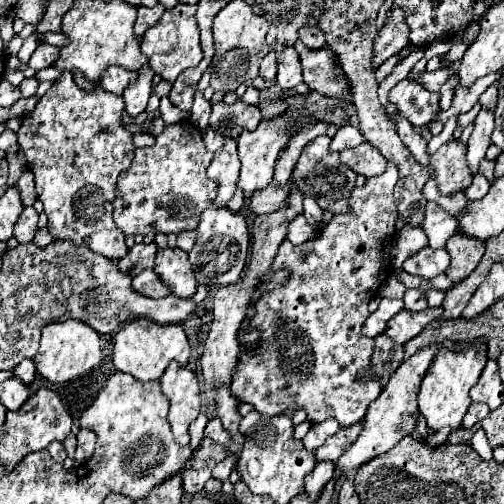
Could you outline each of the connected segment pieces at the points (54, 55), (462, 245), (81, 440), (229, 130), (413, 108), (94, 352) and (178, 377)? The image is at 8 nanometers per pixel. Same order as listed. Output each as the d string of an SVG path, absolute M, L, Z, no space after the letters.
M41 43L37 45L35 53L31 55L31 61L29 61L29 67L33 69L47 69L47 67L53 67L53 63L59 59L59 49L53 47L53 45L47 45L47 43Z
M455 233L449 241L447 241L447 251L451 255L451 263L445 271L445 275L451 279L451 283L459 283L465 277L469 277L473 273L473 269L479 265L485 245L477 239L465 237L461 233Z
M79 429L79 433L77 433L77 453L75 453L77 463L85 463L93 455L95 441L97 441L97 435L93 431Z
M237 101L233 105L225 103L213 103L209 127L223 137L233 137L237 139L243 129L255 131L257 125L261 123L261 111L255 105L247 105L243 101Z
M409 79L399 81L391 93L389 101L411 121L415 127L427 125L435 113L439 111L439 93L431 93L419 83L413 83Z
M63 321L63 323L49 323L43 327L41 333L41 347L33 357L35 369L41 377L51 383L67 383L73 379L83 377L89 369L97 367L101 361L101 339L99 333L87 327L81 321Z
M169 363L167 371L161 377L163 393L171 401L169 409L169 423L175 435L175 441L181 445L189 445L187 427L191 421L197 419L201 411L201 393L197 375L179 363Z

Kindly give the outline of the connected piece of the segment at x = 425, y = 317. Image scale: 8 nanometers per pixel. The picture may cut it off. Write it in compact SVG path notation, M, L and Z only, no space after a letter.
M427 307L425 311L399 311L389 323L387 323L387 329L385 329L385 335L391 337L395 343L399 345L405 345L409 339L417 337L425 325L429 325L431 321L439 319L443 315L443 309L437 307L437 309L431 309Z

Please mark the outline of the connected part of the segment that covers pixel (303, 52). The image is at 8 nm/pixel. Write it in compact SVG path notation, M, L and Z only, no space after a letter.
M295 43L295 49L301 55L301 65L303 65L303 81L311 91L317 91L325 97L333 99L343 99L343 103L353 103L353 93L351 93L351 83L343 69L337 65L335 67L335 55L331 51L323 49L307 49L303 43Z

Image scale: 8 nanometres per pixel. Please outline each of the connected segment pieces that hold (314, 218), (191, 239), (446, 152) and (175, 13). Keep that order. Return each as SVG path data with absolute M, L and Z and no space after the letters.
M305 195L303 207L305 207L303 215L307 217L307 221L309 221L311 225L319 225L321 219L323 219L323 209L319 207L319 203L315 203L315 199L311 199L311 195Z
M183 231L183 233L179 233L179 237L177 237L177 247L179 249L189 253L193 243L195 243L195 231Z
M457 139L445 143L435 155L431 155L429 171L431 177L437 181L437 187L441 193L451 191L465 191L473 179L473 173L467 165L467 143L461 143Z
M177 3L173 9L165 11L161 19L145 31L141 39L141 51L149 57L151 69L165 81L175 81L181 71L199 65L199 61L203 59L203 51L199 31L195 27L195 5Z

